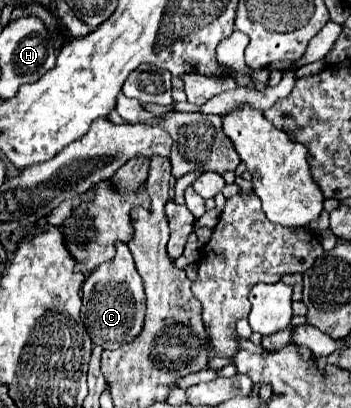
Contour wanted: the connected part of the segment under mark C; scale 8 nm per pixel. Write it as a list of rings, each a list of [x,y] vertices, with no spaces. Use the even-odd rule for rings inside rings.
[[[116,243],[116,257],[102,263],[82,283],[80,319],[84,321],[86,331],[94,345],[114,351],[126,343],[132,343],[140,335],[144,325],[144,311],[146,311],[146,297],[140,275],[134,267],[132,253],[128,245]]]

